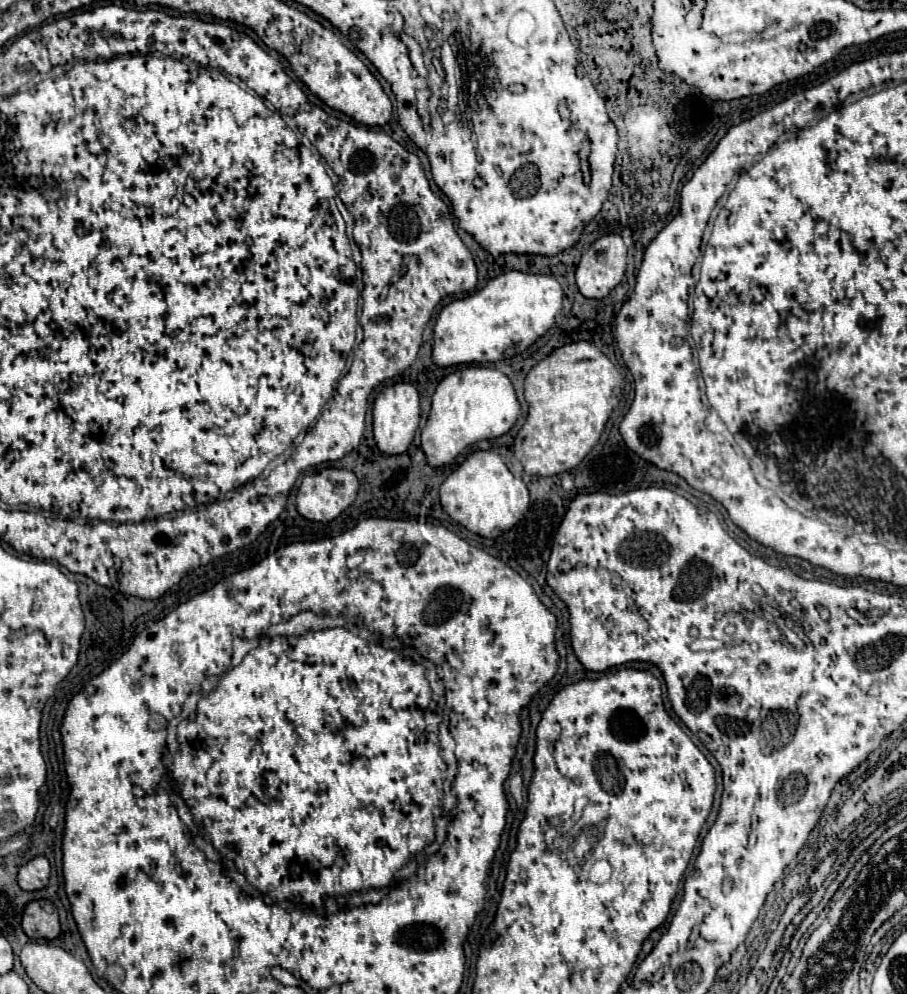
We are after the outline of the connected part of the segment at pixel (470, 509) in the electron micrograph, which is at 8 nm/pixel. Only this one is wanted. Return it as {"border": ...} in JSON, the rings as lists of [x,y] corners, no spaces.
{"border":[[[474,451],[466,461],[440,485],[442,509],[468,531],[480,537],[500,537],[510,531],[526,513],[530,505],[528,487],[514,479],[504,461],[494,451]]]}

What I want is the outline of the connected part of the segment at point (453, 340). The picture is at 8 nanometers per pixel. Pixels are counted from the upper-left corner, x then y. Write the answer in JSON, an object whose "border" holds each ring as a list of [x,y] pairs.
{"border":[[[508,271],[484,289],[448,303],[436,317],[432,361],[438,367],[460,363],[494,363],[524,353],[542,337],[562,311],[562,287],[554,277]]]}

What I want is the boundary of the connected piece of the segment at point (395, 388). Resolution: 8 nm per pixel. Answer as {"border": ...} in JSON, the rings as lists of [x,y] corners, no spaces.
{"border":[[[396,383],[392,387],[386,387],[374,401],[374,441],[384,455],[400,455],[406,453],[412,445],[414,433],[420,423],[420,403],[418,403],[418,391],[410,383]]]}

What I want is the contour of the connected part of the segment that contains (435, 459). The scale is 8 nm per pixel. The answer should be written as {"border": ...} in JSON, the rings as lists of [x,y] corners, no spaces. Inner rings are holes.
{"border":[[[464,367],[444,377],[432,397],[432,411],[422,429],[422,451],[430,467],[452,463],[466,447],[508,433],[520,417],[520,403],[510,379],[492,367]]]}

